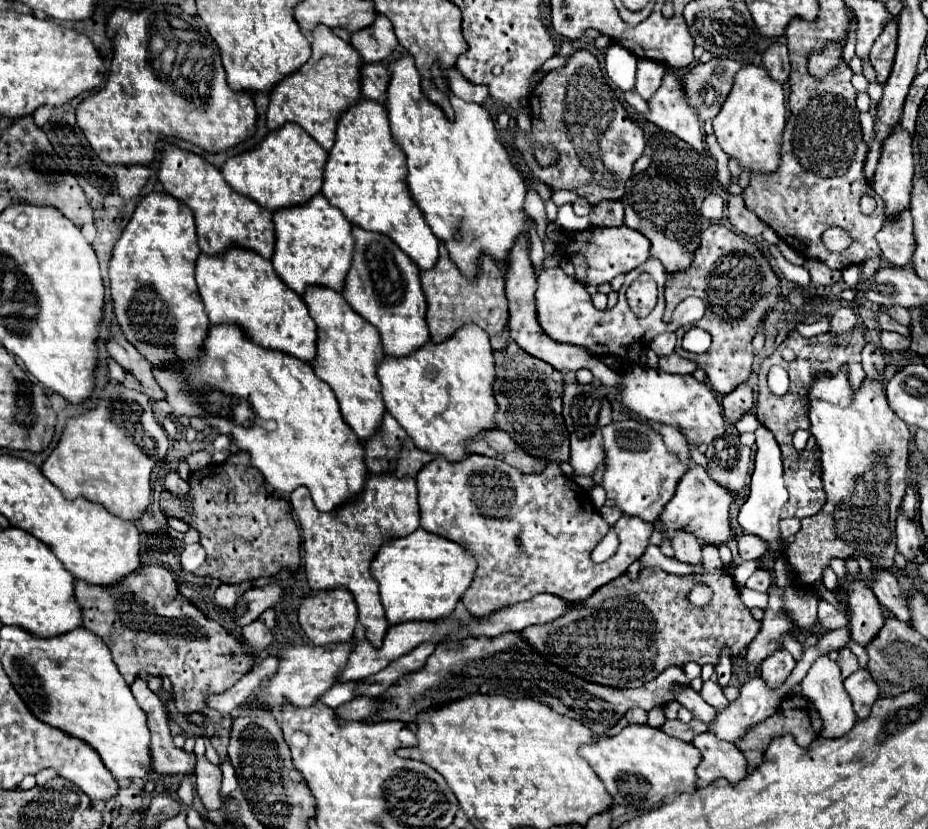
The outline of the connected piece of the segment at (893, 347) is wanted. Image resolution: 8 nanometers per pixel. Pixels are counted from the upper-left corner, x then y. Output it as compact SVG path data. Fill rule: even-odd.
M881 331L881 347L889 353L907 353L911 345L911 337L901 337L899 333Z

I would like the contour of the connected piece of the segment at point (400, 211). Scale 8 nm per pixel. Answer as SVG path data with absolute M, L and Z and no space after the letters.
M361 99L339 119L337 141L325 163L321 193L331 205L343 211L351 225L387 235L421 271L431 269L439 259L439 241L425 223L423 213L411 201L405 153L393 141L387 109L383 105Z

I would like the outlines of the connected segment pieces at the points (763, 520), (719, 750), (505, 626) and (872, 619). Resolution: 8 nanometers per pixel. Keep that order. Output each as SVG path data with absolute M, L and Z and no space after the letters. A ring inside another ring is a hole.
M759 427L755 431L757 435L757 455L755 455L755 471L751 477L751 491L747 501L743 503L739 511L739 525L745 533L753 533L769 545L767 553L771 559L781 557L781 535L779 535L779 513L781 505L787 503L787 489L783 485L783 465L781 465L781 451L779 445L775 445L775 437L771 435L769 429Z
M713 733L695 737L693 745L703 755L703 761L697 767L697 777L703 781L703 785L709 785L717 779L727 779L731 785L737 785L747 777L747 759L737 745L721 741Z
M541 593L529 601L501 609L499 613L493 613L485 621L479 621L473 617L473 621L469 623L469 629L471 629L471 635L485 633L489 637L495 637L495 635L503 635L507 631L521 631L529 625L555 621L563 613L567 613L569 607L571 605L567 601L563 601L555 595L549 595L549 593Z
M853 581L845 591L843 607L851 611L849 625L853 641L861 647L869 645L885 625L885 617L875 593L867 589L863 581Z

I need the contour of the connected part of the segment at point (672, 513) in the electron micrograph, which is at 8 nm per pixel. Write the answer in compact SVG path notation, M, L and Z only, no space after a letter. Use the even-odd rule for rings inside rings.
M647 421L647 425L651 425L657 433L661 433L665 437L665 445L671 447L675 451L675 455L679 455L679 459L683 459L689 465L689 471L683 475L683 479L677 485L675 497L667 503L667 509L659 517L663 533L667 533L667 537L673 539L675 531L687 531L687 533L695 535L697 539L701 539L707 545L721 545L721 543L727 543L729 539L733 539L735 531L733 531L731 521L729 521L729 505L733 501L731 493L725 487L717 485L707 475L707 471L703 467L699 467L691 461L687 441L685 441L683 433L677 427L669 427L669 425L655 423L655 421Z

